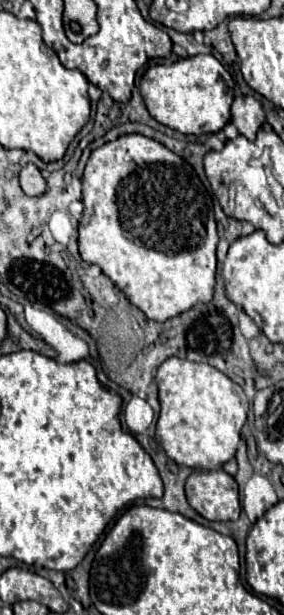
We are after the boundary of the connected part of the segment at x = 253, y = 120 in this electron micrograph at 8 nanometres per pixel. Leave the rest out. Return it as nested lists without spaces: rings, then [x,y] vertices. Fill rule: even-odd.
[[[237,97],[231,105],[231,123],[247,139],[255,139],[259,127],[267,121],[261,103],[253,97]]]

